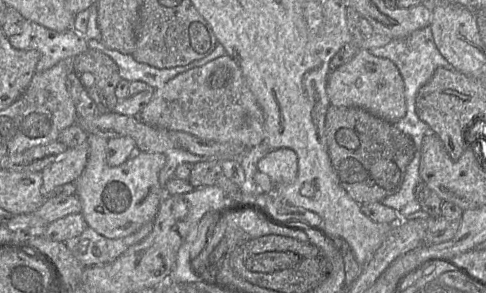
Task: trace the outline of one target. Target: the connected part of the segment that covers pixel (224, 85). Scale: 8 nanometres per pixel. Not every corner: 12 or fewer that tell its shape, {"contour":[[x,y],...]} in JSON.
{"contour":[[228,54],[154,89],[145,124],[246,149],[264,115]]}

